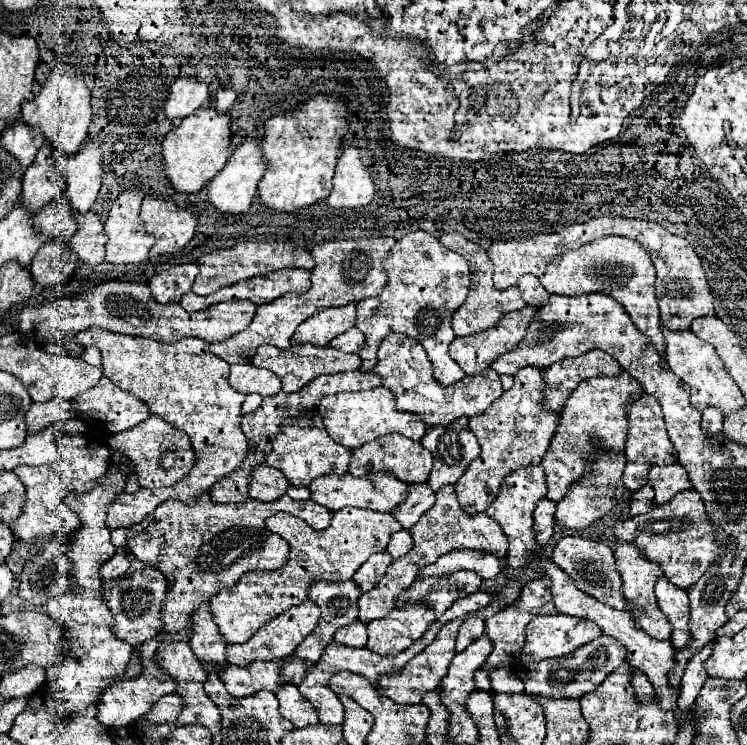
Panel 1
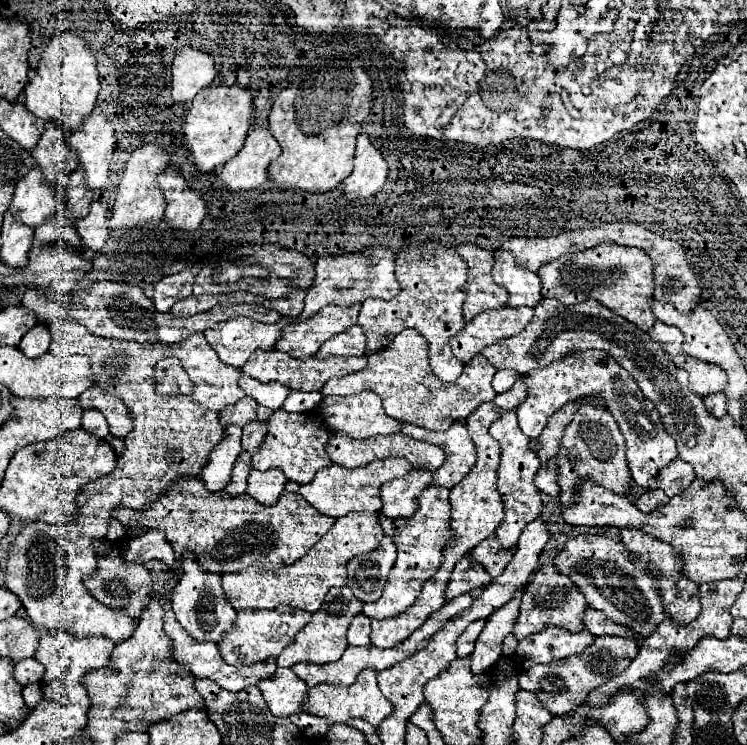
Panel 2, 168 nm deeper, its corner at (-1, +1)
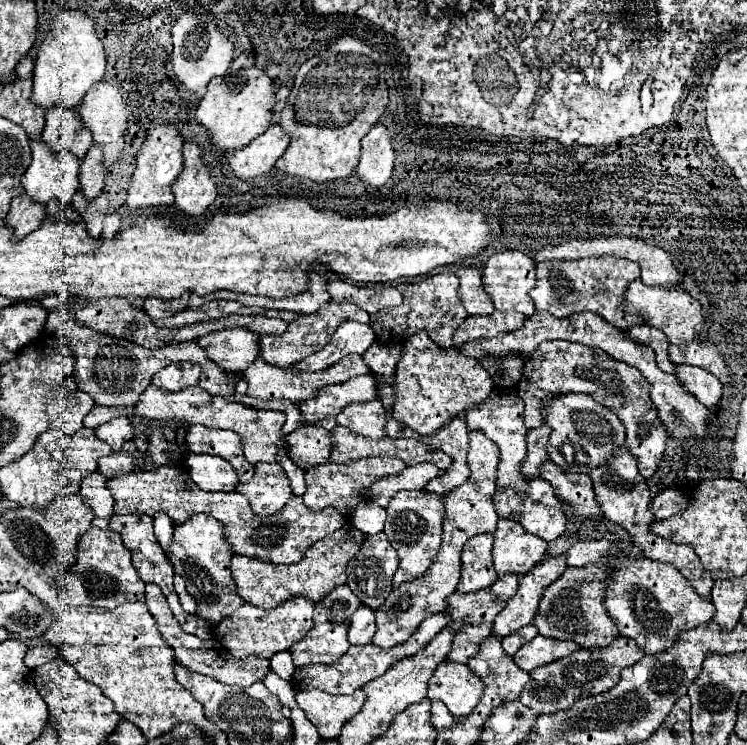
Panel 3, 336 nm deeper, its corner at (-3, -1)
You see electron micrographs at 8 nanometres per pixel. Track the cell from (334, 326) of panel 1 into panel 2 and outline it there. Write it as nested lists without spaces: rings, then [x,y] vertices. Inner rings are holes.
[[[328,306],[304,322],[286,324],[282,328],[280,338],[274,344],[274,350],[304,360],[308,356],[314,356],[324,340],[332,338],[336,332],[342,332],[352,324],[354,324],[354,306],[348,308]]]

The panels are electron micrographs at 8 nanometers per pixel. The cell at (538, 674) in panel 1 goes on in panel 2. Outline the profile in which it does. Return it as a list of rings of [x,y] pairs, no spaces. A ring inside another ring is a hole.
[[[600,636],[582,654],[568,656],[564,660],[556,660],[550,664],[536,664],[536,666],[520,672],[518,682],[520,682],[522,690],[534,692],[550,714],[564,716],[564,714],[576,710],[580,704],[584,704],[586,696],[592,690],[596,690],[610,678],[618,676],[620,672],[624,672],[628,668],[628,664],[636,658],[636,654],[638,654],[638,644],[634,640],[622,638],[622,636]]]

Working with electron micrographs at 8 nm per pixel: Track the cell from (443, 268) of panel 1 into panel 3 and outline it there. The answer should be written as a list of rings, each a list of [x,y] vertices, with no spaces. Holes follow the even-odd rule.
[[[444,272],[436,276],[426,276],[420,282],[400,284],[404,288],[404,304],[396,308],[382,308],[378,314],[370,316],[370,328],[378,342],[404,342],[418,330],[426,330],[428,336],[440,348],[452,348],[452,334],[468,318],[462,300],[458,298],[458,276],[454,272]]]

